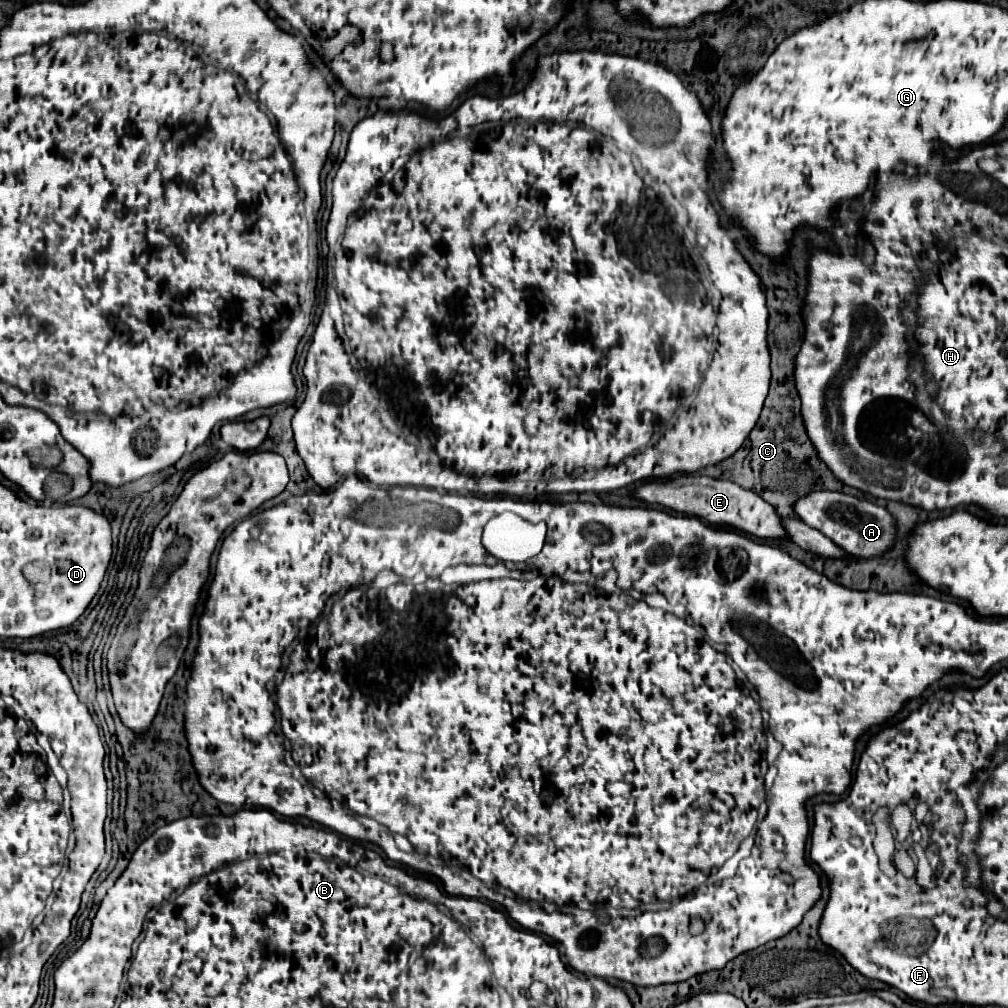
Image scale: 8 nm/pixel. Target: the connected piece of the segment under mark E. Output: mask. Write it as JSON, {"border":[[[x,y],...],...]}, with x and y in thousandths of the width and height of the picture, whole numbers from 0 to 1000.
{"border":[[[676,471],[662,479],[640,479],[630,491],[642,499],[656,499],[674,509],[684,509],[699,515],[705,521],[725,521],[733,527],[739,527],[753,535],[773,535],[781,533],[777,529],[777,521],[773,521],[773,509],[767,501],[757,497],[749,487],[737,485],[725,477],[713,477],[693,471]]]}

